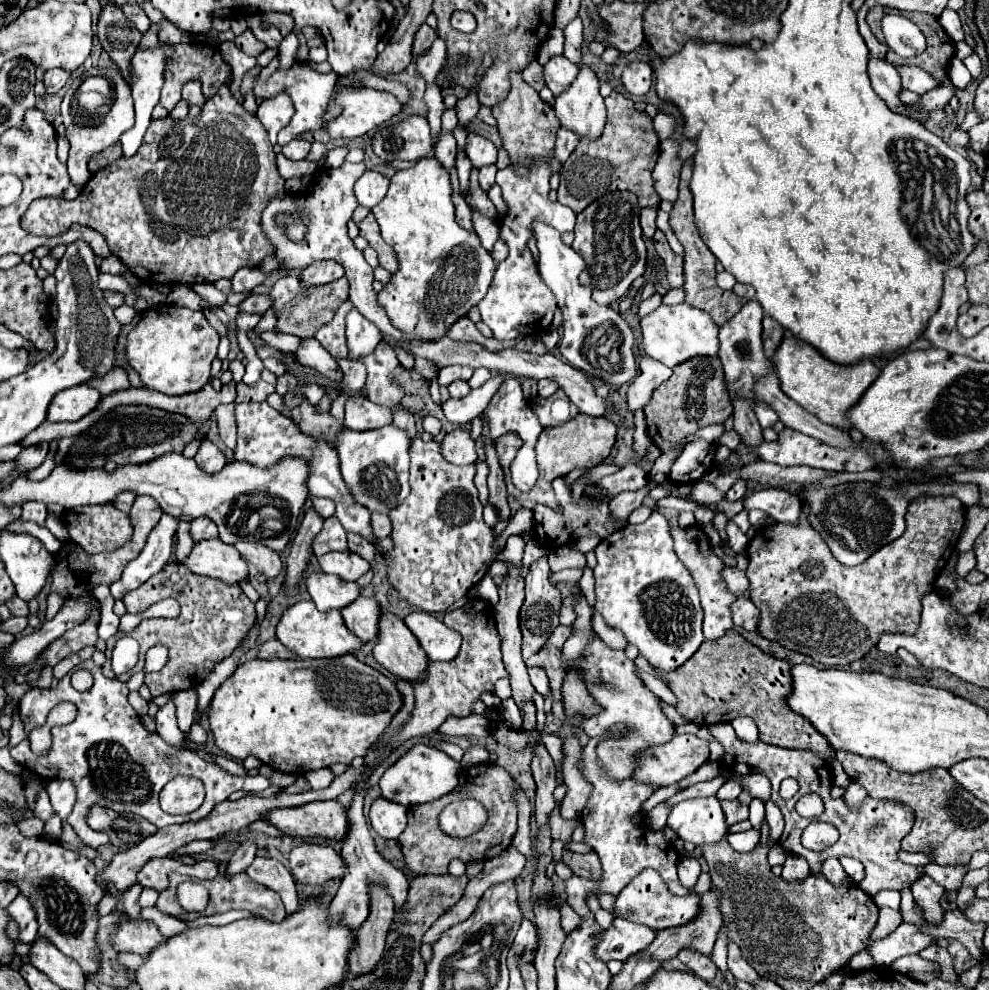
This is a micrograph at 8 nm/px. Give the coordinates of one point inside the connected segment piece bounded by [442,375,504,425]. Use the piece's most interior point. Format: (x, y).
(460, 411)

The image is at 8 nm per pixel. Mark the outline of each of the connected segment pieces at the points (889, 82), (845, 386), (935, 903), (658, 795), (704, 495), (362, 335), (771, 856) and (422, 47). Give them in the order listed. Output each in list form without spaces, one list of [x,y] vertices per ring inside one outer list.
[[[872,61],[868,63],[868,75],[872,79],[872,87],[874,91],[878,93],[878,97],[890,107],[890,111],[898,113],[898,115],[904,115],[904,117],[910,117],[910,119],[916,119],[918,123],[926,123],[928,121],[928,113],[924,111],[912,111],[910,107],[906,107],[902,101],[900,101],[900,77],[898,77],[898,71],[894,69],[894,65],[890,65],[888,61]]]
[[[786,337],[772,361],[776,365],[776,373],[780,377],[782,391],[790,399],[794,399],[798,405],[802,405],[808,413],[816,415],[820,421],[834,425],[838,429],[846,429],[846,431],[850,429],[850,423],[846,419],[848,409],[860,401],[862,393],[880,375],[878,367],[872,361],[862,359],[854,365],[840,365],[840,363],[826,359],[810,343],[796,339],[796,337]]]
[[[922,875],[922,879],[914,883],[914,901],[920,903],[920,907],[924,909],[924,919],[932,925],[940,925],[940,921],[944,919],[944,909],[940,907],[942,893],[944,887],[934,883],[928,875]]]
[[[674,783],[674,785],[668,785],[668,787],[660,787],[652,797],[650,797],[650,801],[646,801],[646,805],[644,805],[644,811],[648,813],[650,809],[654,809],[658,803],[662,803],[662,801],[666,801],[666,799],[670,799],[674,793],[678,793],[680,791],[680,787]]]
[[[704,479],[703,482],[696,482],[693,485],[691,499],[699,503],[718,503],[725,500],[725,494],[717,490],[714,486],[710,485]]]
[[[352,309],[346,315],[346,339],[350,357],[358,359],[366,353],[372,353],[374,347],[380,343],[380,329],[364,319],[358,309]]]
[[[776,843],[770,851],[768,851],[768,863],[774,867],[774,865],[782,865],[786,861],[786,851]]]
[[[424,23],[424,25],[420,27],[420,31],[416,33],[416,37],[414,37],[414,49],[412,49],[412,51],[414,51],[414,57],[418,57],[418,55],[422,55],[424,51],[428,51],[428,49],[432,47],[434,39],[436,39],[436,31]]]

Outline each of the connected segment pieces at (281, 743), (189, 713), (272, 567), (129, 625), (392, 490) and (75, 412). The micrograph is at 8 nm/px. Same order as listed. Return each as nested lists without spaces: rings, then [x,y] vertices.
[[[354,655],[322,661],[254,659],[238,665],[236,673],[216,691],[208,709],[208,719],[214,741],[226,755],[238,761],[254,755],[276,771],[304,775],[312,769],[328,767],[332,763],[350,765],[354,757],[366,757],[400,707],[402,693],[398,691],[396,683],[380,671],[358,661]]]
[[[188,689],[175,693],[173,702],[176,707],[176,718],[180,730],[186,734],[194,723],[194,714],[197,709],[197,692]]]
[[[236,541],[234,547],[248,563],[252,563],[266,577],[276,577],[282,571],[282,561],[278,553],[268,547],[260,543],[250,543],[250,541]]]
[[[126,612],[120,618],[119,631],[124,633],[130,632],[132,629],[134,629],[134,627],[136,627],[136,625],[138,625],[138,623],[141,622],[143,617],[144,616],[142,613],[131,614]]]
[[[388,425],[374,431],[342,429],[334,441],[334,449],[340,457],[340,473],[356,503],[364,505],[370,513],[388,513],[398,507],[410,493],[408,485],[408,435],[396,425]]]
[[[76,385],[70,389],[64,389],[54,397],[48,409],[48,421],[78,421],[90,411],[94,411],[100,403],[102,395],[90,387],[90,385]]]

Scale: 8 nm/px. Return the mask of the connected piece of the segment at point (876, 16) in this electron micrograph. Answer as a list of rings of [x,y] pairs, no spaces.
[[[874,7],[874,9],[870,9],[870,13],[868,13],[868,17],[866,17],[866,23],[870,25],[872,33],[874,33],[880,41],[884,41],[884,35],[882,35],[882,29],[880,29],[880,21],[882,21],[882,17],[888,15],[888,13],[894,13],[894,11],[892,11],[892,9],[886,9],[886,7]]]

